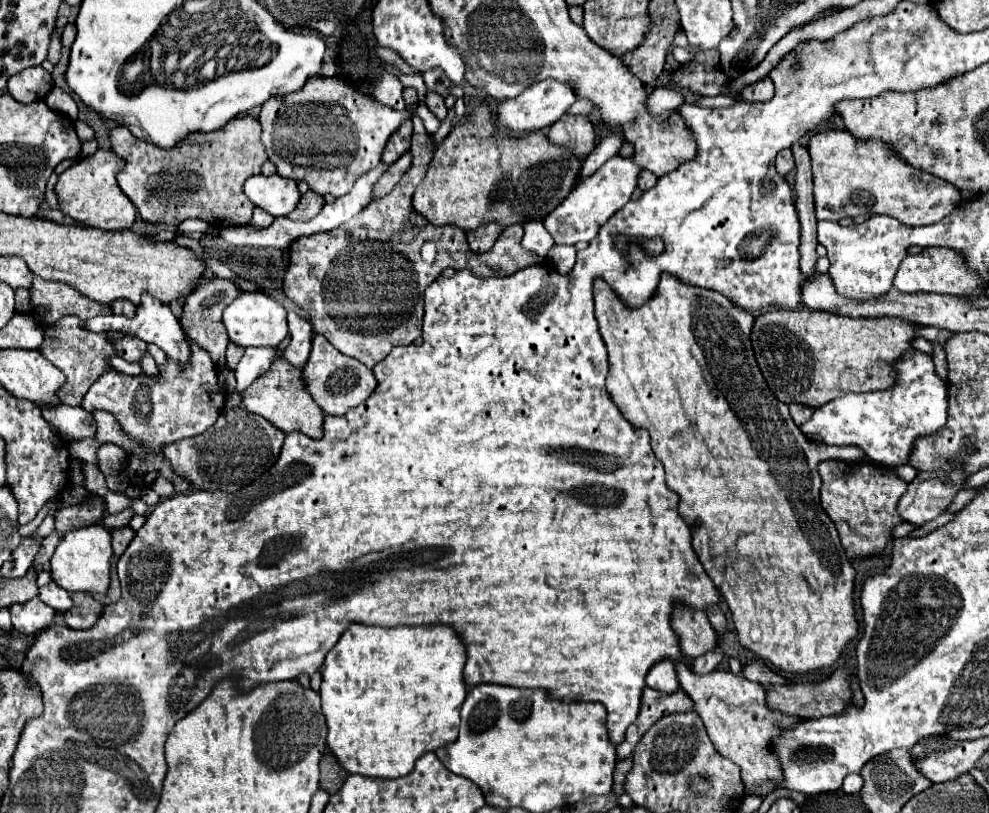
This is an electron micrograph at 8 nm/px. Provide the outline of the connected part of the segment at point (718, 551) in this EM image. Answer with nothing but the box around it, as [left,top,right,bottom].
[594,274,864,674]

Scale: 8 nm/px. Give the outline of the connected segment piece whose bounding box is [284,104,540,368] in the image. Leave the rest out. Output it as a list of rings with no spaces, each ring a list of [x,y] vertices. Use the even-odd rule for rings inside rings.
[[[418,104],[416,114],[422,120],[418,116],[412,118],[414,134],[410,154],[414,160],[396,188],[388,196],[372,200],[340,228],[302,236],[290,244],[290,266],[284,276],[284,294],[310,314],[314,334],[324,334],[342,354],[360,360],[366,368],[374,368],[394,346],[412,344],[420,338],[424,312],[422,308],[412,308],[412,304],[422,300],[426,286],[432,284],[444,268],[466,268],[476,276],[488,278],[510,276],[540,262],[536,254],[520,246],[524,234],[520,224],[504,230],[490,252],[472,254],[464,230],[456,226],[426,224],[422,216],[412,212],[412,194],[424,180],[428,164],[436,152],[430,132],[436,132],[442,124],[424,104]],[[358,240],[366,240],[366,262],[358,262],[350,250],[350,244]],[[426,242],[434,242],[436,246],[436,258],[432,264],[426,264],[420,256]]]

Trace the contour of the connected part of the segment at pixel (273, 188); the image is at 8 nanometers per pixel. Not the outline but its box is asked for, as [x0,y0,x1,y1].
[244,174,300,216]

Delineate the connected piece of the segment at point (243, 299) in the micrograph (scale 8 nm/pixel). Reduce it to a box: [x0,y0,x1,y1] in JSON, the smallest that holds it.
[222,292,288,346]

